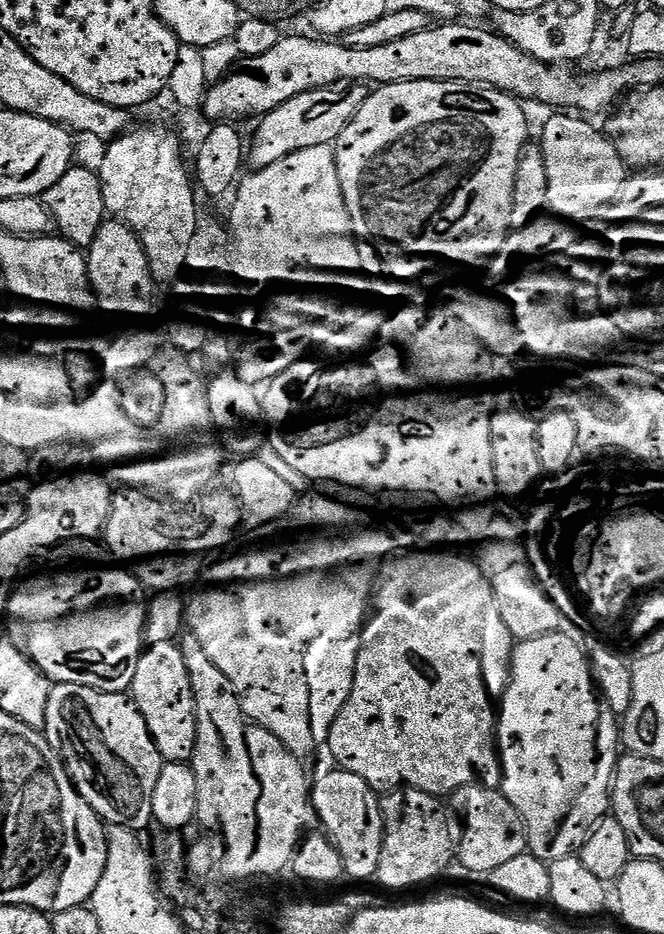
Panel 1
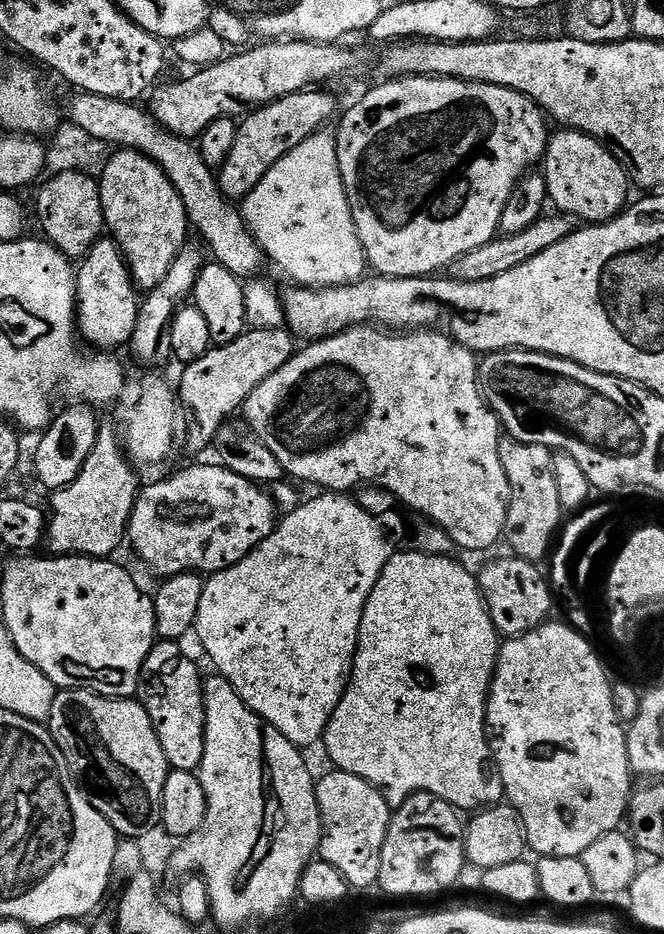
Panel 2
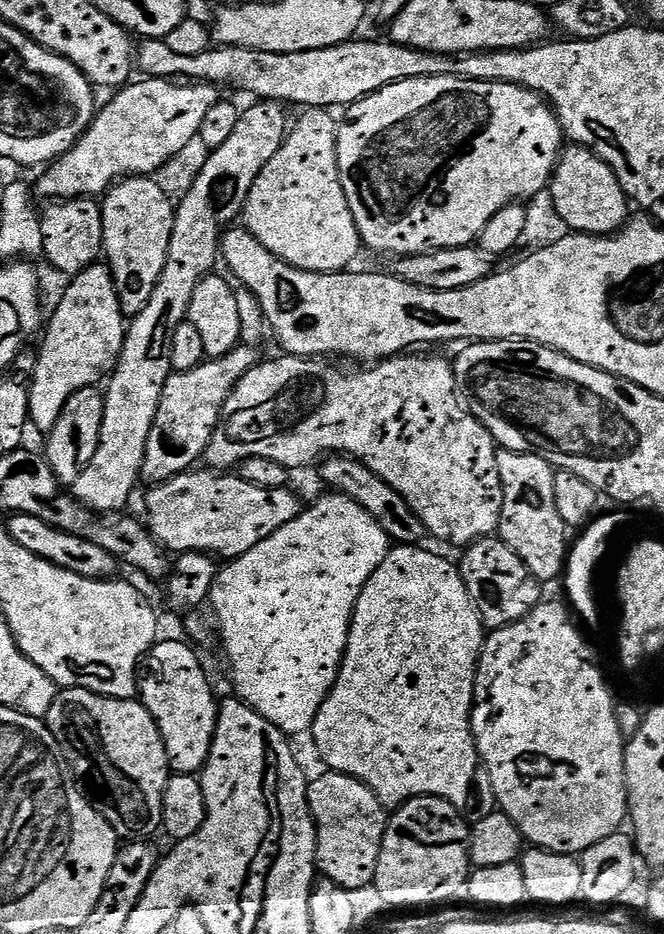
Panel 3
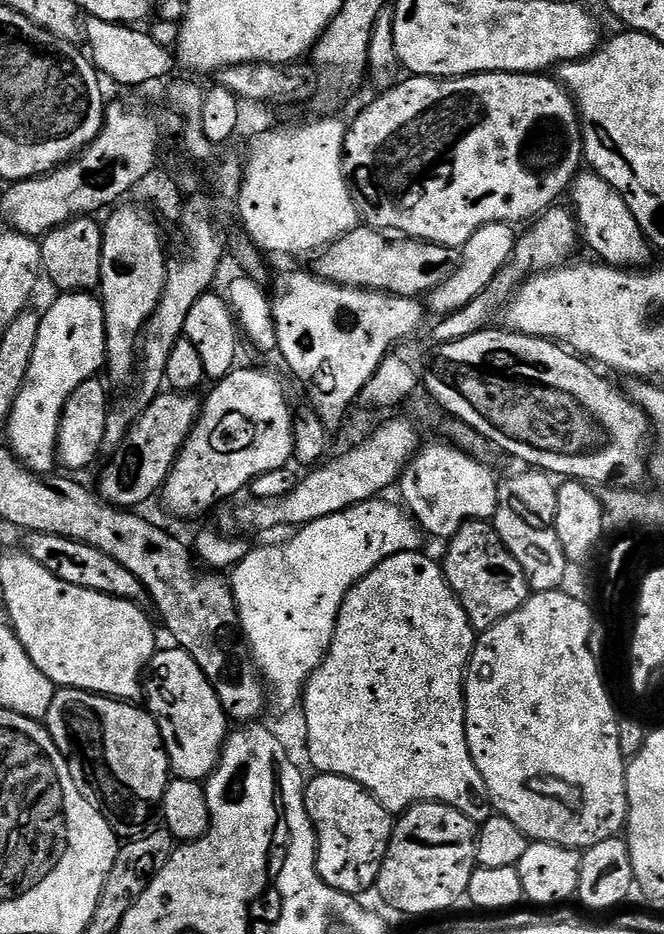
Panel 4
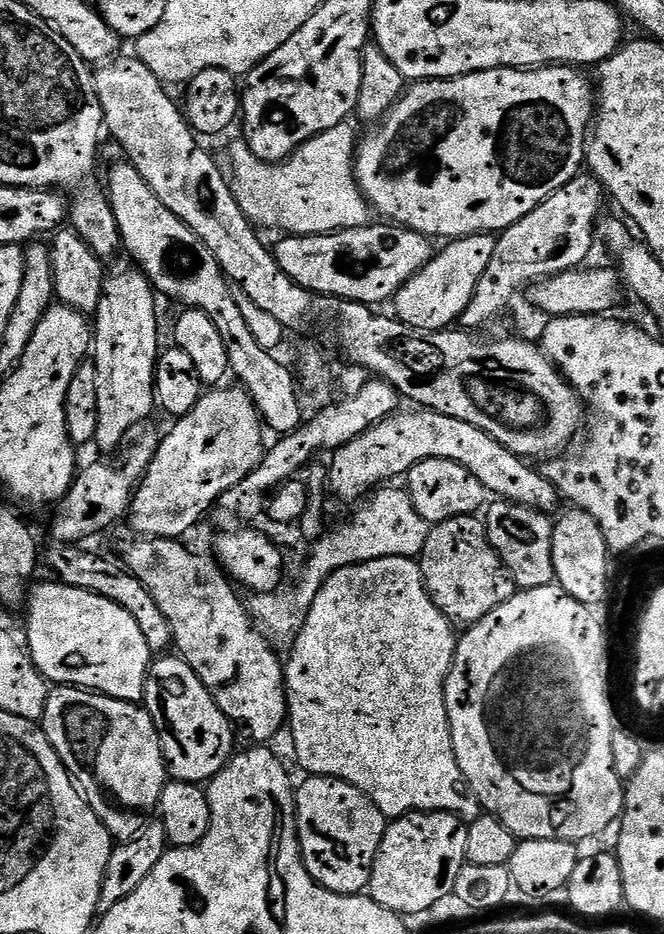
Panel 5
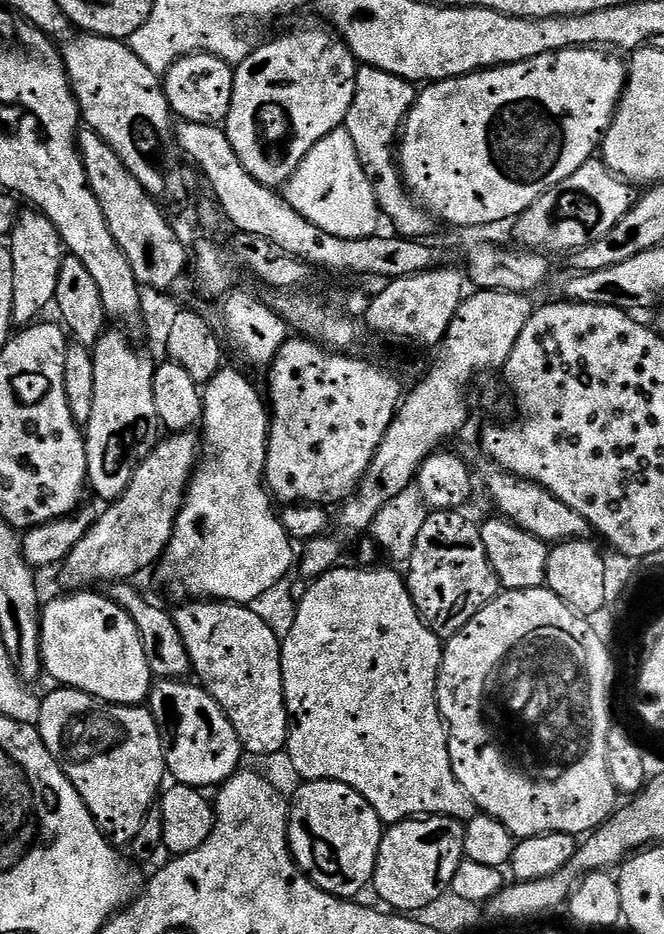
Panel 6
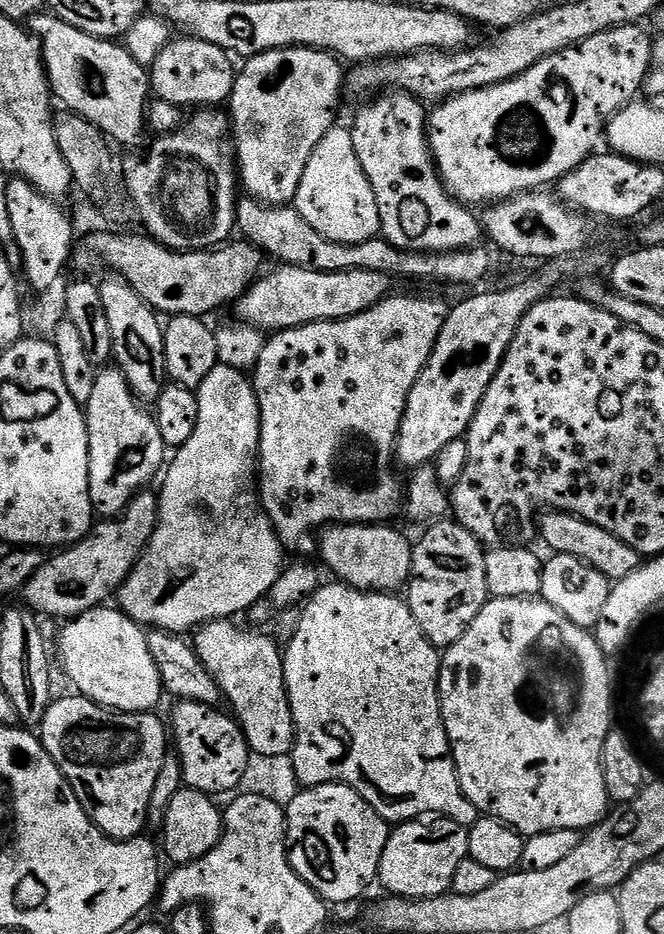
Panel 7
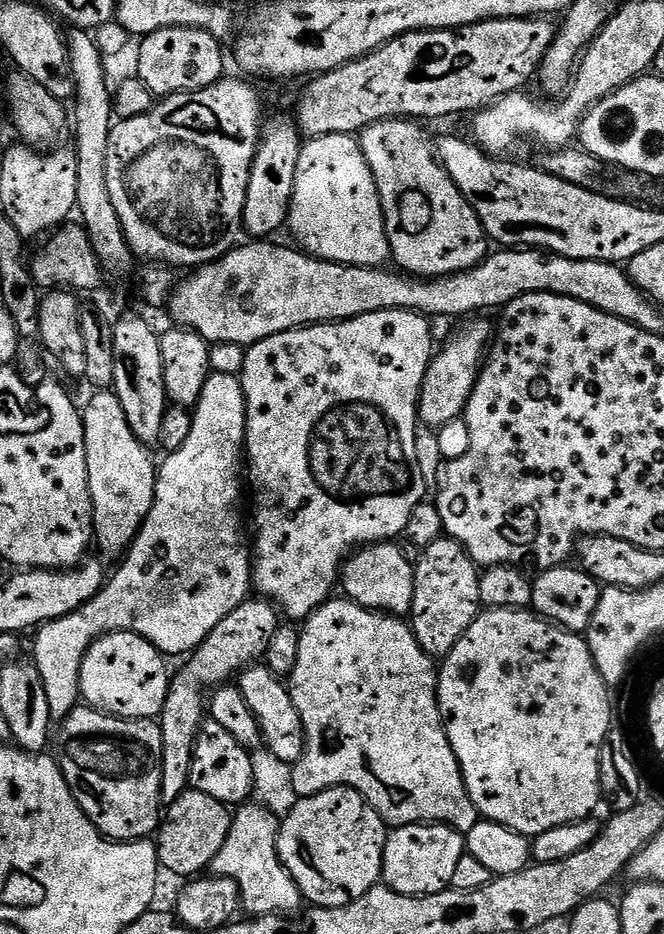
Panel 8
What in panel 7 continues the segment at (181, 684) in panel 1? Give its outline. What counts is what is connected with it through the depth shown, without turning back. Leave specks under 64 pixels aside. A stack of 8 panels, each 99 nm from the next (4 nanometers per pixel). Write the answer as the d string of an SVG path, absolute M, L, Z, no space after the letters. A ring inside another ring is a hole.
M182 700L175 706L177 708L172 712L170 732L174 737L175 755L180 758L185 785L209 794L235 793L243 782L250 755L240 725L227 711L219 712L221 709L211 704Z

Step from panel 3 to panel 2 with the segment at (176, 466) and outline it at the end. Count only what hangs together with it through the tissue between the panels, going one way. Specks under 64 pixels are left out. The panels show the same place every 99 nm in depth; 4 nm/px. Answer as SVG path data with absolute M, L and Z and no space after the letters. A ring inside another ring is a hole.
M279 327L279 328L258 328L258 329L251 329L248 331L245 331L244 334L240 335L238 338L235 339L234 342L228 343L228 344L221 344L219 346L214 346L210 348L202 358L198 359L197 362L194 362L192 364L187 365L181 372L182 378L180 380L180 388L178 384L178 398L181 402L181 405L184 407L189 408L193 418L194 418L194 426L192 428L192 432L188 436L188 448L192 452L200 452L204 448L208 447L208 449L211 447L211 444L215 441L215 436L218 432L218 430L221 428L221 426L224 423L227 423L233 416L231 416L235 411L236 413L243 407L245 401L248 400L250 394L254 391L254 389L257 388L258 385L260 385L262 382L266 380L271 374L274 374L275 371L280 370L282 366L286 364L290 360L292 356L296 353L296 345L294 346L294 343L296 343L296 338L290 331L288 331L285 327Z

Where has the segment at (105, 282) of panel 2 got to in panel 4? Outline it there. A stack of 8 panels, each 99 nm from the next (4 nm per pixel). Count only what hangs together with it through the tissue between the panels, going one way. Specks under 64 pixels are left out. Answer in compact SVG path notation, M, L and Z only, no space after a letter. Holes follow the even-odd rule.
M65 292L57 295L57 300L49 306L48 309L43 309L40 325L38 326L38 342L34 342L34 354L30 358L30 370L26 370L26 378L24 385L18 390L18 396L12 400L12 409L10 410L10 418L8 419L8 426L6 435L7 447L10 449L13 456L20 461L24 467L29 468L32 472L39 472L41 474L48 474L53 471L52 467L57 467L58 457L56 455L56 443L58 442L58 426L60 425L60 415L66 406L66 398L70 398L70 394L74 394L74 390L78 390L78 386L82 386L82 382L99 377L105 371L106 361L108 355L106 354L106 318L104 317L104 301L100 299L99 295L92 292Z

